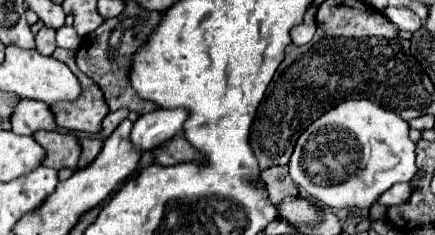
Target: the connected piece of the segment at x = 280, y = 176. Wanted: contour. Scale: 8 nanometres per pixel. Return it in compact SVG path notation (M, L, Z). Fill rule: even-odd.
M287 165L269 167L269 169L261 171L261 177L263 177L265 185L267 185L267 191L271 195L271 201L281 203L287 197L299 197L299 189L291 181L291 177L287 173Z

